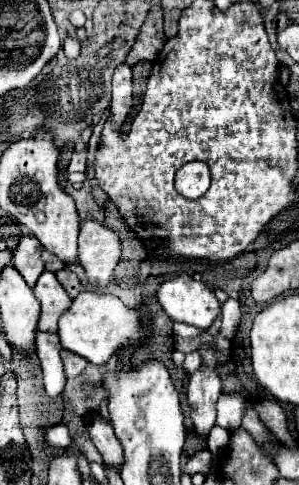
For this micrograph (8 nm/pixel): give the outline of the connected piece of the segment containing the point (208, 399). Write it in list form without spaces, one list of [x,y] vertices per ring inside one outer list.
[[[209,347],[199,349],[203,355],[203,367],[191,375],[187,387],[187,403],[191,407],[191,419],[195,433],[207,437],[215,425],[215,403],[221,395],[221,379],[215,367],[215,355]]]

